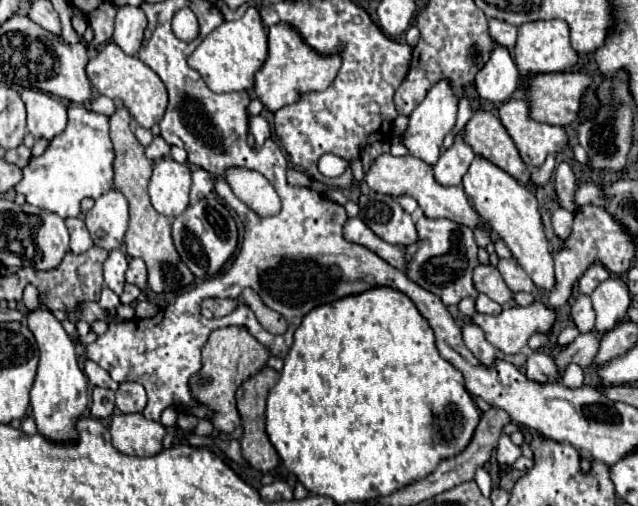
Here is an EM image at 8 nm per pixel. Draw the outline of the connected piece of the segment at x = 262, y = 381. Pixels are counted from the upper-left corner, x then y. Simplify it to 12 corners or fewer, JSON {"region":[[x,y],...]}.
{"region":[[263,367],[237,391],[241,453],[263,473],[279,453],[265,433],[265,401],[279,373]]}

